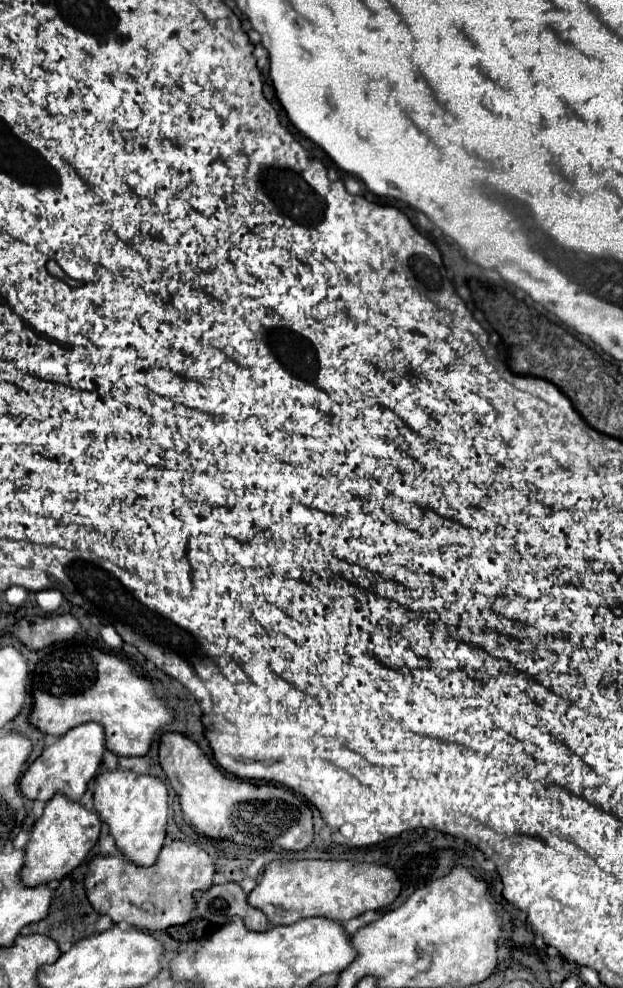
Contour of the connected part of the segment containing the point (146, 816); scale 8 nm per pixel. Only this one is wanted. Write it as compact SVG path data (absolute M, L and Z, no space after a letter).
M105 770L95 778L95 810L109 826L109 834L113 836L121 856L137 866L151 866L157 860L167 828L167 798L167 786L155 776L135 774L131 770Z

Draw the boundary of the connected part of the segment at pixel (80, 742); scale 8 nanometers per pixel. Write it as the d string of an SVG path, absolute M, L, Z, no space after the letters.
M87 722L87 724L75 726L65 736L57 738L51 746L47 746L43 750L43 754L27 768L27 772L23 774L23 778L19 782L21 794L27 796L29 800L47 802L57 792L61 792L69 800L79 802L83 792L87 790L87 782L97 774L97 770L101 766L103 752L105 752L105 732L99 724Z

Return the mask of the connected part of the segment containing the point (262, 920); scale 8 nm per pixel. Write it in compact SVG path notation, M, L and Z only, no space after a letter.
M227 882L211 886L205 892L195 892L195 912L199 918L211 924L223 924L231 916L239 916L253 932L265 932L269 928L267 916L247 904L247 894L239 884Z

